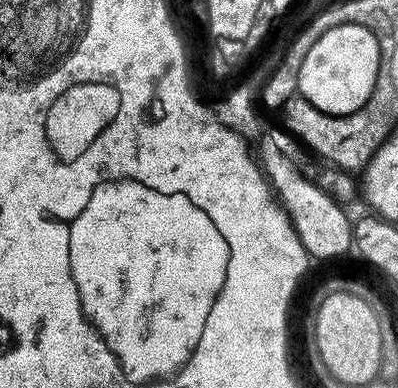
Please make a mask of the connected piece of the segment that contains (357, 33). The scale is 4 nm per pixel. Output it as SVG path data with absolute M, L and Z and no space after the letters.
M358 23L339 25L323 33L311 45L299 69L297 90L311 105L330 113L357 111L371 97L375 77L379 69L379 45L377 39Z

